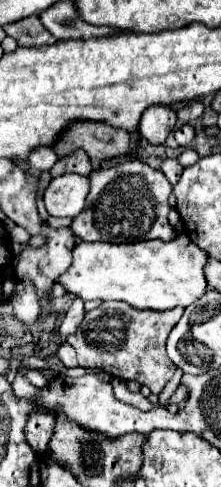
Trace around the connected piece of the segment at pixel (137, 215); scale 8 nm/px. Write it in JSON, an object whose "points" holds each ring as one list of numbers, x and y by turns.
{"points":[[126,154,116,160,114,166,92,170,90,172,90,194,86,198,84,210,74,218,72,230,74,234,84,242,138,242,148,238,160,238,160,240,172,240,176,232,168,224,168,214,172,206,168,204,168,196,172,192,172,184,164,176,162,170,156,170,144,162,140,162,134,154]]}

